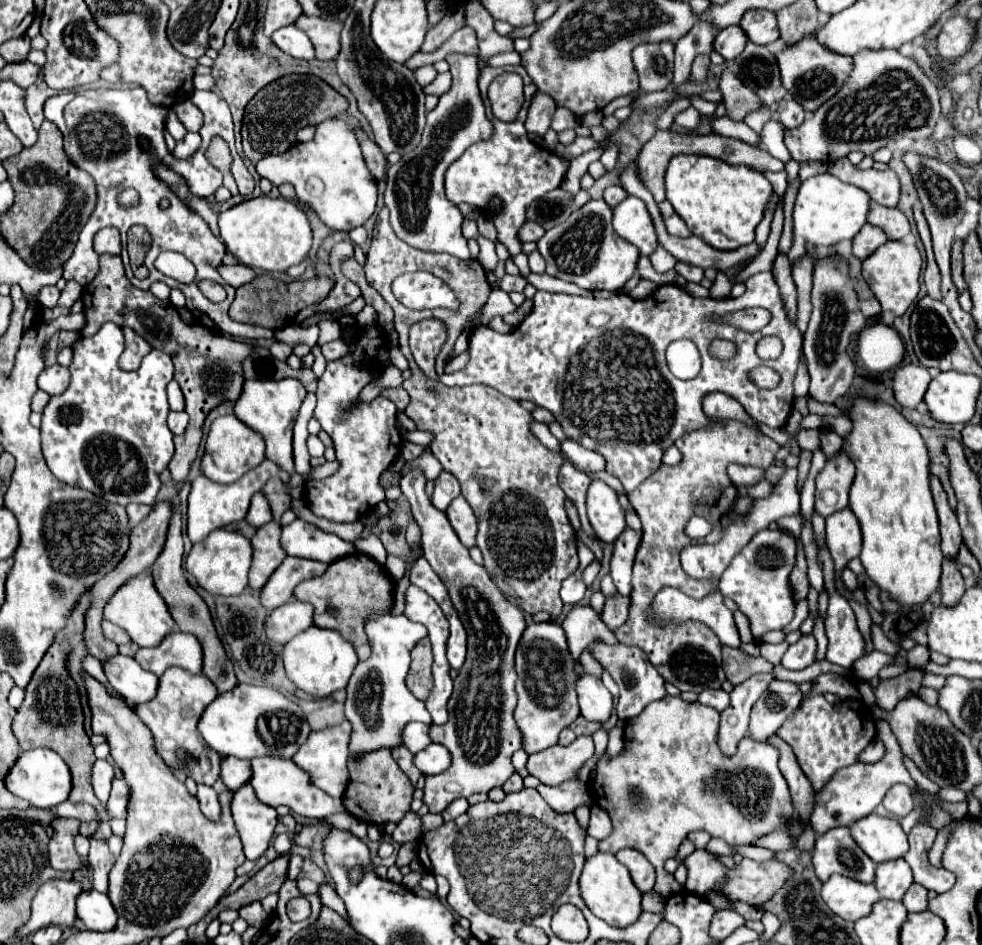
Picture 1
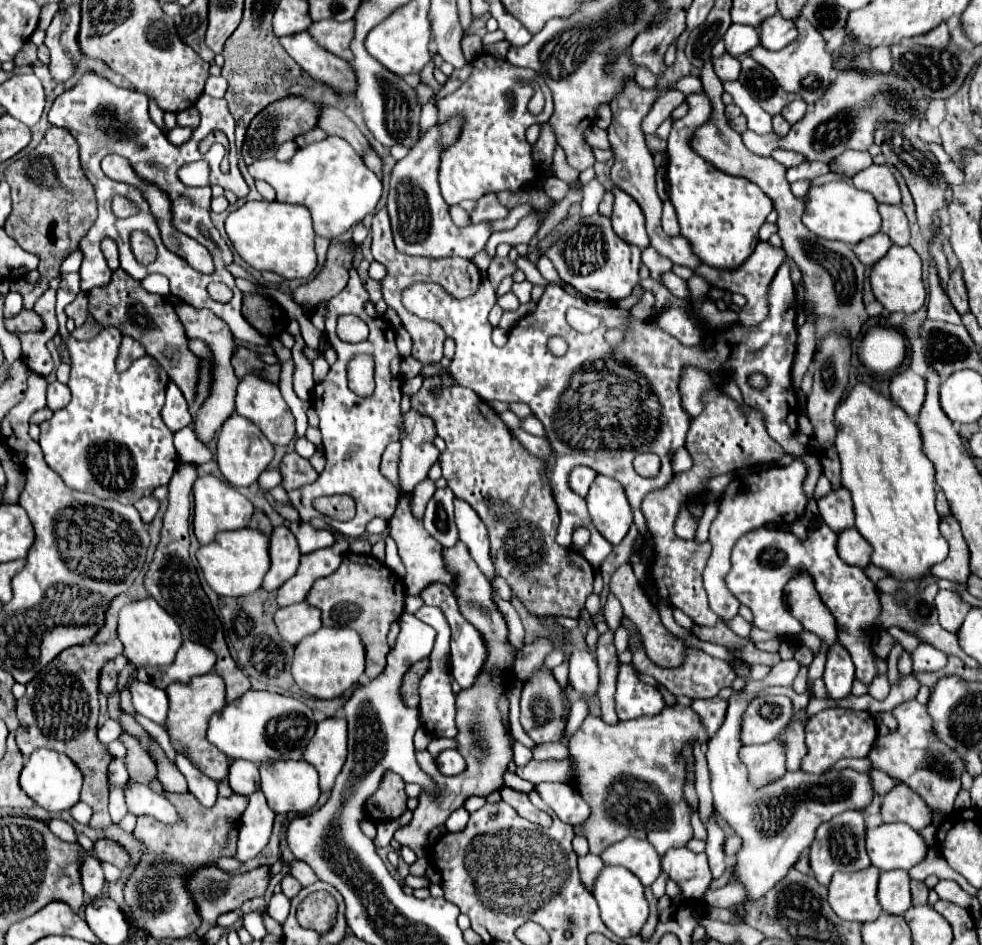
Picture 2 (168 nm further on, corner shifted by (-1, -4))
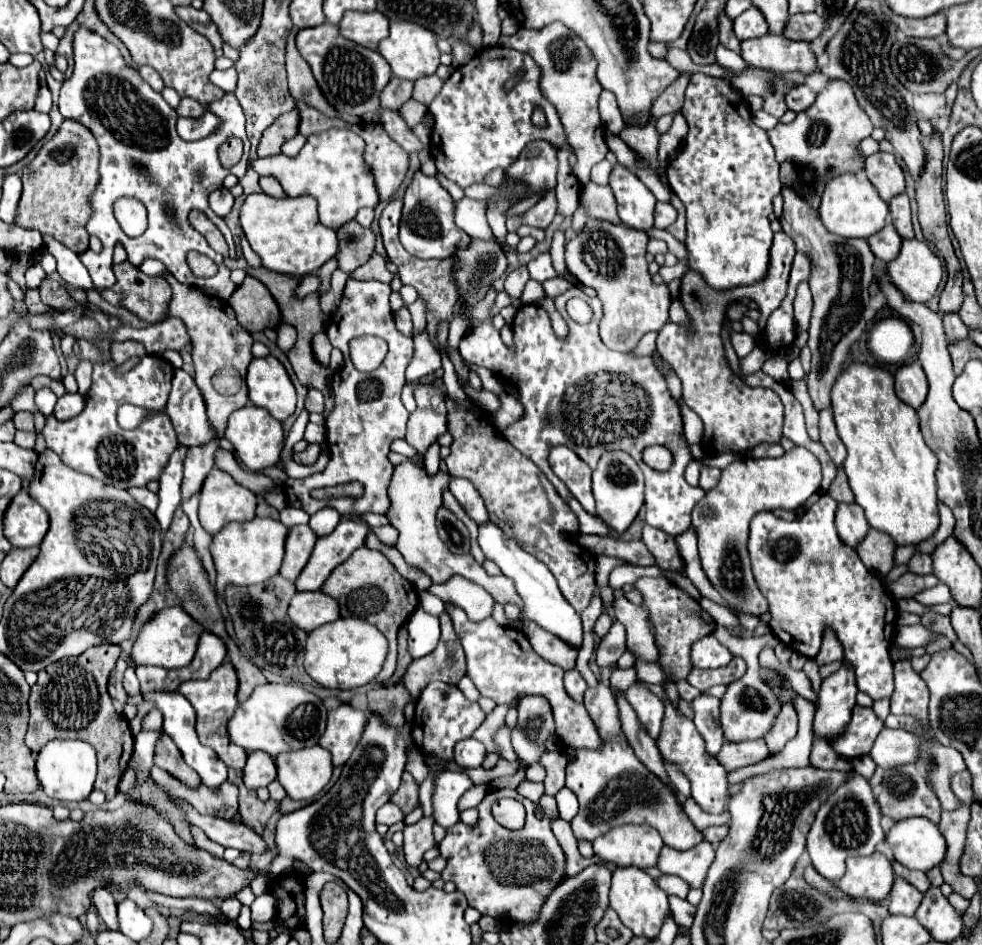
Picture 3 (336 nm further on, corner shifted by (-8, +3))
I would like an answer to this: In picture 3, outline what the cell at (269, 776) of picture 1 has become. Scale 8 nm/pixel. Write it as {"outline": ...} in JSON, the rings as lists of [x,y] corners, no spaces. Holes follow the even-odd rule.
{"outline":[[[319,745],[277,755],[277,779],[291,799],[315,799],[333,773],[331,753]]]}

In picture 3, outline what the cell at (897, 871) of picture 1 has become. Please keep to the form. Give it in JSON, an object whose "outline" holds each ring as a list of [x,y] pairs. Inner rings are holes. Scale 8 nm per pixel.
{"outline":[[[897,877],[889,895],[889,911],[891,915],[907,915],[913,917],[919,903],[923,899],[923,893],[919,893],[915,887],[911,887],[905,879]]]}

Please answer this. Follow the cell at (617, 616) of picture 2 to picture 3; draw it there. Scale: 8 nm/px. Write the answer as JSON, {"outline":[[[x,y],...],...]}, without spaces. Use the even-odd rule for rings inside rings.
{"outline":[[[615,621],[613,627],[609,629],[609,633],[601,639],[601,643],[597,647],[597,665],[599,667],[613,665],[625,651],[627,651],[625,627]]]}

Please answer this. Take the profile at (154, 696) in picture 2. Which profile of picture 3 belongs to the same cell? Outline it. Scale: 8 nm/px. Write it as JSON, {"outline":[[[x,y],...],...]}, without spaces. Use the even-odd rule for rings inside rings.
{"outline":[[[149,693],[149,695],[143,695],[145,701],[153,701],[157,705],[157,709],[163,713],[165,721],[163,721],[163,731],[175,741],[175,745],[179,747],[179,751],[183,753],[183,759],[189,767],[193,767],[201,781],[207,785],[207,787],[217,787],[219,783],[223,783],[227,779],[227,765],[221,763],[221,759],[215,755],[215,751],[211,747],[205,747],[199,743],[199,737],[195,733],[195,709],[193,705],[181,695],[181,693]]]}

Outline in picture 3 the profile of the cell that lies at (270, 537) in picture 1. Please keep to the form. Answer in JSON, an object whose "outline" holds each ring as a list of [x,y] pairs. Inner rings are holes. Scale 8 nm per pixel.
{"outline":[[[297,525],[287,535],[287,547],[285,547],[285,561],[281,567],[281,575],[289,581],[295,581],[303,567],[309,561],[309,555],[315,547],[317,535],[311,531],[309,525]]]}

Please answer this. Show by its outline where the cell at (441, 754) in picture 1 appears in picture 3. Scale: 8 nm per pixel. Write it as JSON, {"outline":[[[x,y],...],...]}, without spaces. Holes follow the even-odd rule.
{"outline":[[[463,739],[455,745],[455,763],[461,769],[473,769],[473,767],[481,767],[483,759],[485,759],[487,751],[485,745],[477,739]]]}

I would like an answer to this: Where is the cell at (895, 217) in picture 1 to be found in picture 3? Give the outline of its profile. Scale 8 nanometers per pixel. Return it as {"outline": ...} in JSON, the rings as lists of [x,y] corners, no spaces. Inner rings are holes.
{"outline":[[[907,193],[895,195],[889,201],[889,213],[891,213],[891,223],[897,229],[897,233],[903,239],[913,239],[913,225],[911,225],[911,207],[909,207],[909,197]]]}

